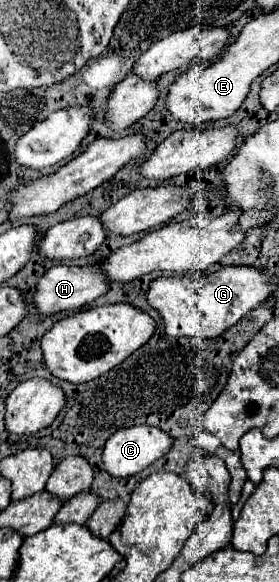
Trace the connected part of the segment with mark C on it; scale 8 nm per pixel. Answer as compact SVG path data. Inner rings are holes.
M135 425L113 433L103 447L105 469L113 477L129 477L153 461L163 457L171 449L173 439L151 425Z

